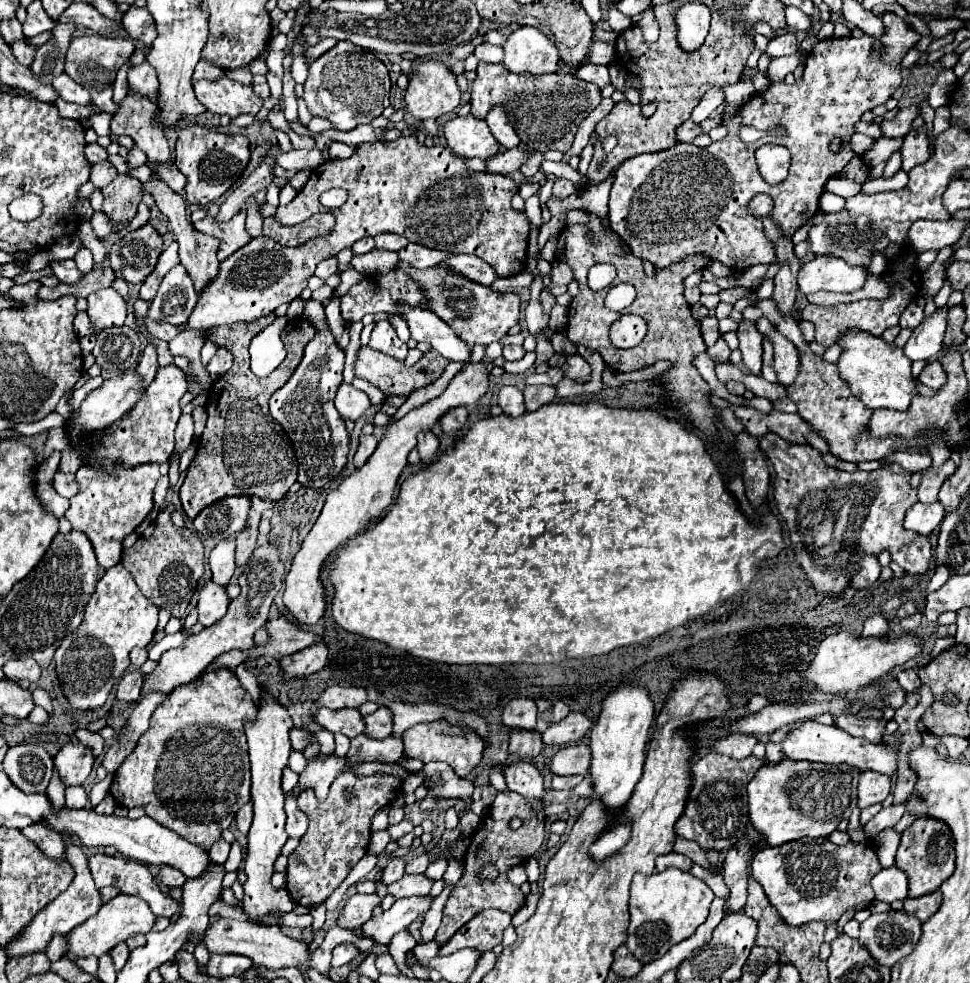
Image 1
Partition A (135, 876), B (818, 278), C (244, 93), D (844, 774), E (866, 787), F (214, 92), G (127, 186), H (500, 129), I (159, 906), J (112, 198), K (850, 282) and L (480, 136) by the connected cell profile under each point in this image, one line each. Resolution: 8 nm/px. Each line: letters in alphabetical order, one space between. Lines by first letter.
A I
B K
C F
D
E
G J
H
L

